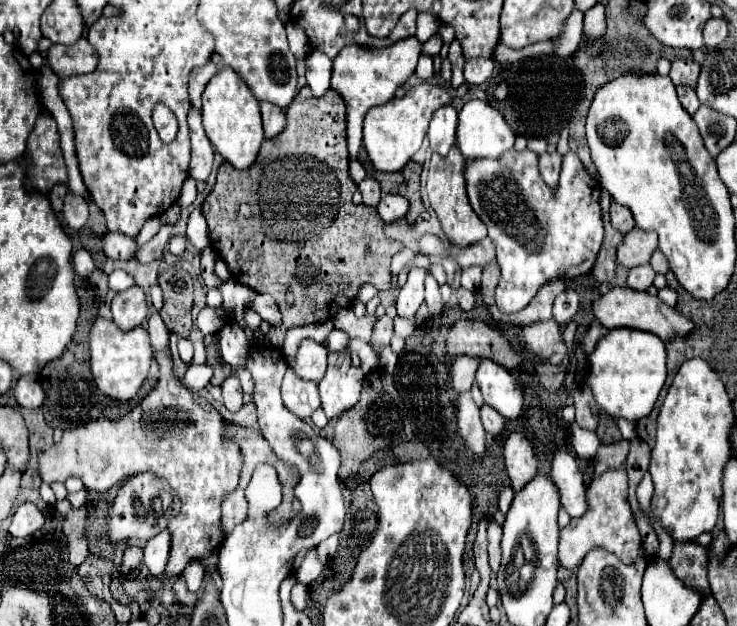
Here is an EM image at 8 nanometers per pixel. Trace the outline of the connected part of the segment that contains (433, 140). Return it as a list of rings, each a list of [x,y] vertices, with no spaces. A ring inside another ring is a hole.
[[[450,105],[440,107],[432,115],[430,129],[428,129],[428,141],[434,153],[448,155],[450,147],[456,143],[456,119],[458,119],[458,113]]]

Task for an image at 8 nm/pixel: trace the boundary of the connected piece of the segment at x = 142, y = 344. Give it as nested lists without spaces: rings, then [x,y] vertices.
[[[96,317],[90,329],[90,371],[96,387],[104,395],[116,401],[130,401],[142,387],[150,363],[152,363],[152,345],[148,331],[144,327],[120,331],[112,321]]]

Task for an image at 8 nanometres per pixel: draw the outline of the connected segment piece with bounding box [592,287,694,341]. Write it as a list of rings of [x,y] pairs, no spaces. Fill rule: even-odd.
[[[612,287],[604,297],[600,297],[594,307],[592,307],[596,319],[608,327],[628,327],[628,329],[638,329],[638,331],[648,331],[658,335],[664,341],[676,339],[676,337],[686,337],[690,331],[694,331],[692,319],[680,315],[676,309],[668,307],[666,303],[660,301],[660,297],[652,297],[648,293],[632,291],[630,287]]]

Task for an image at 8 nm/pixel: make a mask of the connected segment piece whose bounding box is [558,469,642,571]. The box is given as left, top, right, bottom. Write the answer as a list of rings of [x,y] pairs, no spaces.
[[[610,469],[602,475],[594,475],[588,485],[588,511],[578,517],[570,519],[570,523],[560,529],[560,547],[558,547],[558,559],[564,569],[576,569],[584,555],[594,549],[602,547],[610,553],[616,553],[620,561],[634,563],[640,549],[640,533],[634,523],[634,515],[630,511],[628,503],[628,477],[626,469]]]

